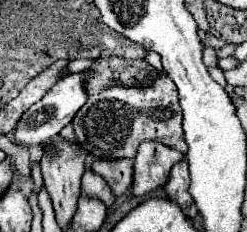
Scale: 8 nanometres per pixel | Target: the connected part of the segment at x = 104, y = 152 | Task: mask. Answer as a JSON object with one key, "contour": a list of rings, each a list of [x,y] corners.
{"contour":[[[169,76],[153,80],[151,88],[125,88],[111,86],[101,94],[89,96],[89,102],[73,118],[73,130],[79,144],[93,158],[135,158],[137,148],[143,140],[157,140],[165,146],[187,154],[181,128],[181,106],[177,88]]]}

